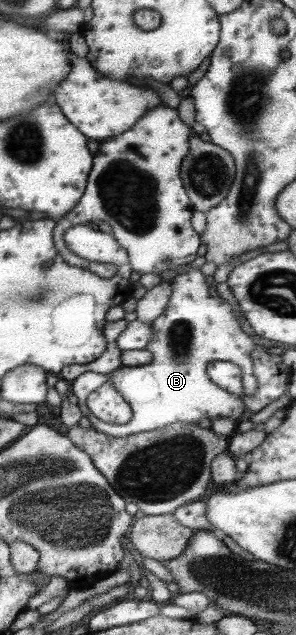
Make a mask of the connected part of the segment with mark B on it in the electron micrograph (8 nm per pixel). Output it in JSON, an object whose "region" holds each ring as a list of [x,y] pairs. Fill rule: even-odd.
{"region":[[[187,263],[169,275],[169,278],[172,293],[167,305],[159,317],[150,323],[151,337],[146,351],[151,354],[151,361],[137,367],[121,366],[107,375],[87,371],[73,381],[69,394],[77,397],[77,408],[81,410],[81,416],[89,420],[90,429],[109,437],[127,437],[178,422],[197,424],[201,419],[212,422],[218,418],[238,422],[246,416],[242,399],[229,395],[223,388],[211,383],[206,367],[215,361],[233,363],[241,371],[243,396],[253,396],[258,390],[250,358],[255,343],[249,335],[241,331],[237,319],[231,315],[225,301],[209,301],[207,285],[203,283],[204,277],[199,273],[199,268],[193,268]],[[107,382],[130,404],[131,420],[127,424],[99,422],[99,419],[87,410],[86,397]]]}

